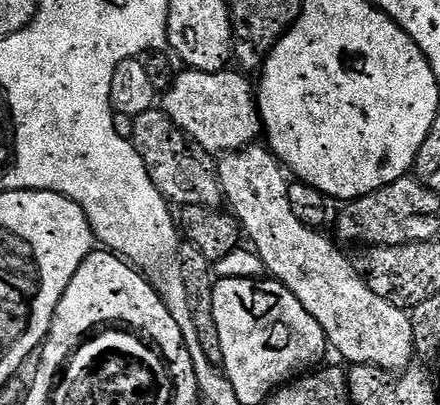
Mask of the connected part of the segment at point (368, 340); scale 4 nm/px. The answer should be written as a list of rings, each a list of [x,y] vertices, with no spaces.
[[[253,145],[227,152],[219,156],[218,174],[227,206],[240,222],[247,242],[249,239],[253,243],[249,244],[264,262],[265,272],[302,301],[306,313],[322,325],[331,350],[333,347],[352,365],[368,363],[384,371],[403,372],[414,359],[409,312],[378,297],[356,272],[355,262],[348,260],[331,238],[328,240],[315,227],[302,225],[290,213],[289,180],[284,179],[285,168],[271,150]]]

